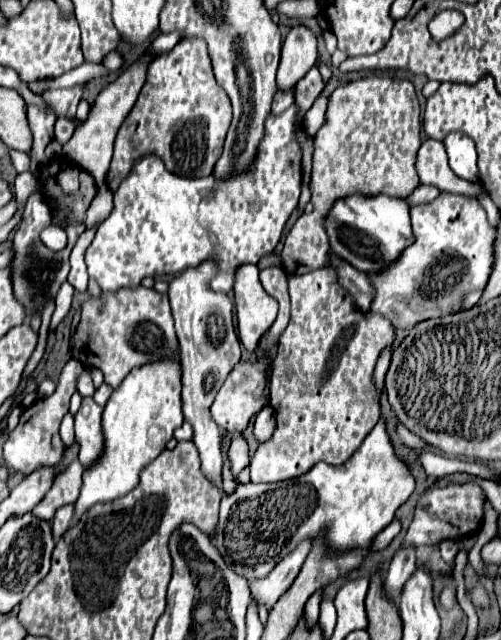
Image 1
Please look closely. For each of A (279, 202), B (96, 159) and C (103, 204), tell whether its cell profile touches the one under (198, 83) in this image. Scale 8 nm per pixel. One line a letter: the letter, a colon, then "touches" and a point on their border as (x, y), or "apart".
A: touches (165, 168)
B: touches (123, 121)
C: touches (109, 189)

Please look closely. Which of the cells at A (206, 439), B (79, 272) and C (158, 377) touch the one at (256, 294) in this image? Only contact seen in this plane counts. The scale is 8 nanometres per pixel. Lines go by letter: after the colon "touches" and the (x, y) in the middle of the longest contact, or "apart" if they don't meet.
A: touches (238, 337)
B: apart
C: apart

